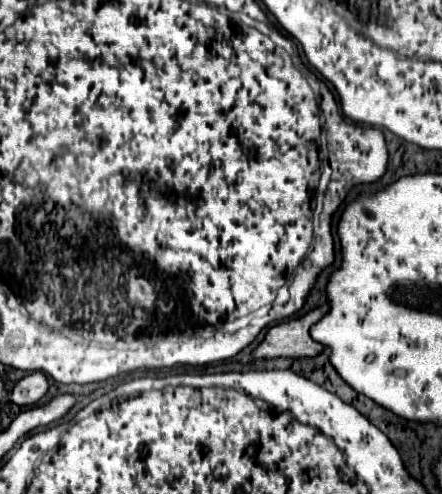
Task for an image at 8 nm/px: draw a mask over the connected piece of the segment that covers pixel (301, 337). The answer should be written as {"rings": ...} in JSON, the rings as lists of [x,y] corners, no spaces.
{"rings":[[[326,306],[316,308],[296,320],[282,322],[268,330],[264,342],[254,350],[252,358],[302,358],[302,356],[316,356],[322,352],[322,346],[314,342],[308,334],[310,326],[320,320],[320,316],[326,312]]]}

